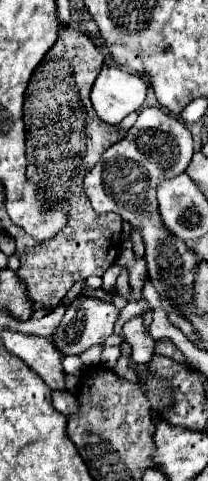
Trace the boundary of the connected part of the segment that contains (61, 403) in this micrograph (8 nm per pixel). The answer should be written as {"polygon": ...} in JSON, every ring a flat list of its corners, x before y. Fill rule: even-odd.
{"polygon":[[52,391,52,405,66,417,78,411,76,397,70,391]]}

